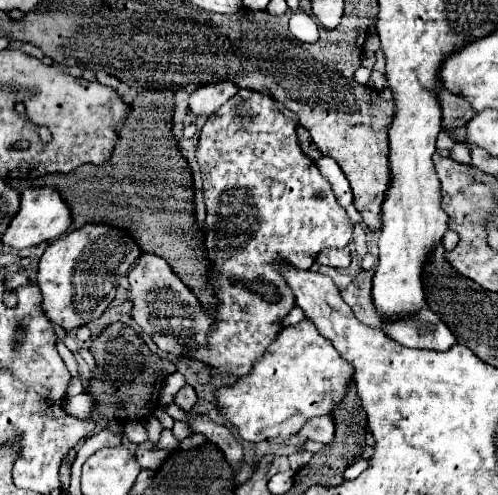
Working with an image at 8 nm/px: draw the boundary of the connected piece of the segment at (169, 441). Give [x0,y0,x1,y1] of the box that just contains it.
[155,429,179,451]

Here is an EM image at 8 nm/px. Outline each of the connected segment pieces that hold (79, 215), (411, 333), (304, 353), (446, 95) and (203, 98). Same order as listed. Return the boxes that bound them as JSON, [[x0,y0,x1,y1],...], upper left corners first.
[[11,91,213,303],[381,309,457,351],[217,319,353,441],[441,89,473,129],[189,81,239,119]]

